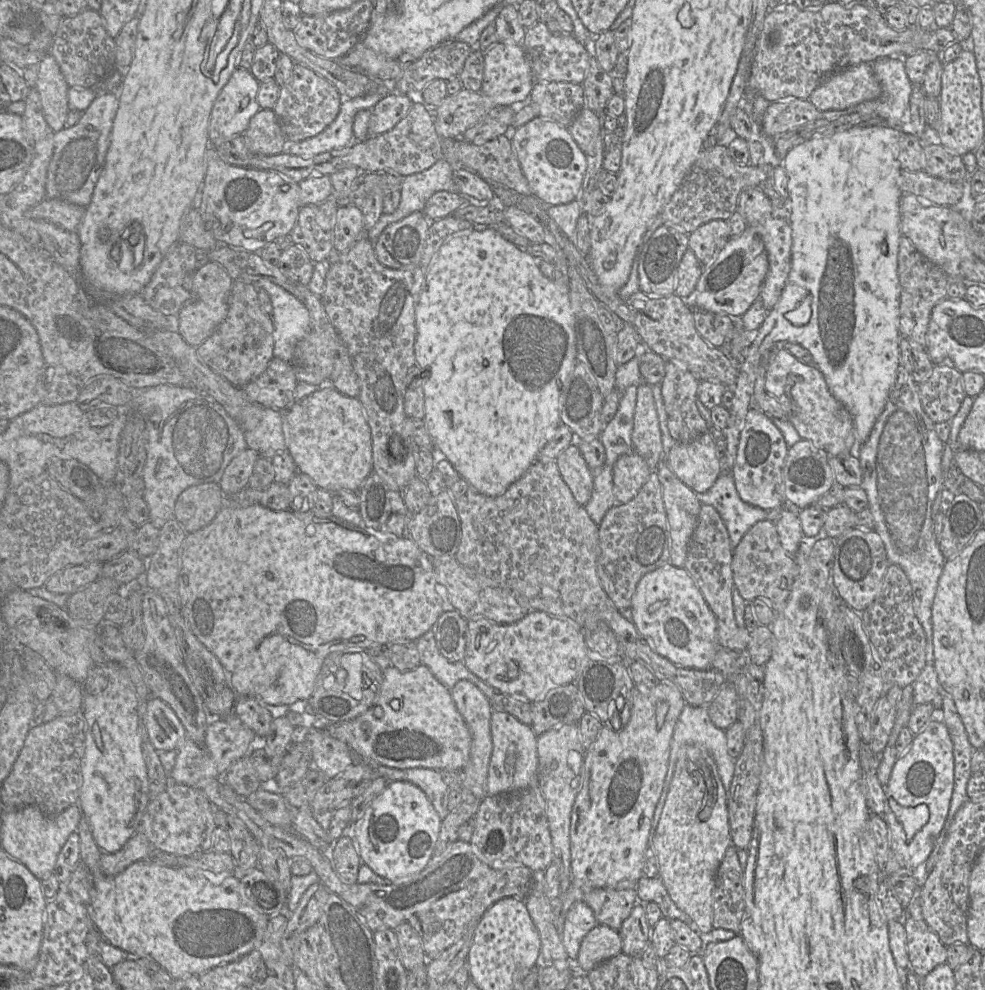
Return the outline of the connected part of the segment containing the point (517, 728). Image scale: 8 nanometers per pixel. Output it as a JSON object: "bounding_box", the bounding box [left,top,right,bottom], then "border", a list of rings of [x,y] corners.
{"bounding_box":[486,710,538,795],"border":[[[493,710],[490,729],[493,750],[486,782],[488,795],[496,795],[538,786],[538,736],[532,727],[520,722],[511,714]]]}

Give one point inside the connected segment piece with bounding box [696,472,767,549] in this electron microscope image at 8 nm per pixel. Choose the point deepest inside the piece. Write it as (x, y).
(738, 516)

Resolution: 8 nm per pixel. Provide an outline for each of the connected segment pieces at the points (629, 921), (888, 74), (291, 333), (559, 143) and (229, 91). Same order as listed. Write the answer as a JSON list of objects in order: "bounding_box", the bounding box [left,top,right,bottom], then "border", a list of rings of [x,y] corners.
[{"bounding_box":[618,903,651,958],"border":[[[637,903],[618,930],[622,940],[622,952],[632,958],[641,957],[646,945],[651,942],[651,929],[644,904]]]},{"bounding_box":[822,58,913,121],"border":[[[881,58],[870,63],[875,78],[880,84],[881,95],[842,111],[822,112],[822,118],[834,121],[844,115],[872,113],[885,118],[901,120],[908,113],[913,84],[909,80],[902,58]]]},{"bounding_box":[253,279,311,363],"border":[[[261,279],[253,282],[269,295],[273,307],[271,318],[274,325],[274,358],[292,363],[297,343],[305,337],[311,325],[306,306],[279,285]]]},{"bounding_box":[509,116,587,205],"border":[[[537,116],[511,131],[509,136],[522,172],[536,198],[550,205],[575,201],[582,187],[587,162],[584,152],[566,127]]]},{"bounding_box":[208,66,260,145],"border":[[[240,66],[235,69],[212,106],[208,125],[210,145],[218,145],[234,136],[242,135],[246,131],[251,118],[260,109],[257,101],[259,87],[260,82],[249,69]]]}]

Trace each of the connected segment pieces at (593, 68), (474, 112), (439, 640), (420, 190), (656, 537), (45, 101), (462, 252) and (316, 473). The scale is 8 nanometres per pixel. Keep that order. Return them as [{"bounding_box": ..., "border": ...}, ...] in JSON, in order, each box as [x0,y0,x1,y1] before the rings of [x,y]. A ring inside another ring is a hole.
[{"bounding_box":[582,57,615,117],"border":[[[596,57],[590,58],[589,70],[582,86],[585,108],[603,117],[607,103],[615,93],[611,77],[600,67]]]},{"bounding_box":[432,88,503,139],"border":[[[463,88],[456,94],[447,95],[441,104],[432,110],[435,130],[442,139],[461,138],[468,128],[478,123],[497,107],[503,106],[496,106],[490,98],[480,92],[473,92]]]},{"bounding_box":[432,610,468,662],"border":[[[456,610],[443,612],[432,627],[439,652],[451,662],[463,661],[468,621]]]},{"bounding_box":[365,158,460,243],"border":[[[443,158],[422,172],[405,176],[398,208],[391,214],[383,213],[372,229],[365,232],[365,236],[375,243],[388,225],[423,211],[428,199],[438,191],[460,194],[453,180],[453,171],[454,167]]]},{"bounding_box":[597,471,670,609],"border":[[[653,471],[637,495],[627,503],[615,503],[598,526],[597,574],[607,596],[619,609],[631,607],[637,583],[649,571],[670,558],[670,535],[662,487]]]},{"bounding_box":[35,53,69,132],"border":[[[47,53],[41,60],[35,86],[41,99],[47,124],[54,132],[65,127],[68,107],[69,85],[65,81],[55,58]]]},{"bounding_box":[414,224,577,497],"border":[[[474,224],[474,228],[448,237],[432,256],[415,309],[415,325],[414,353],[417,364],[423,372],[425,410],[423,421],[435,449],[440,451],[454,466],[461,478],[465,479],[479,493],[490,497],[502,495],[530,468],[560,426],[561,395],[577,363],[576,316],[571,307],[567,286],[558,285],[545,277],[529,253],[504,239],[493,228]]]},{"bounding_box":[284,383,373,492],"border":[[[330,383],[321,386],[284,412],[287,451],[298,472],[307,475],[318,489],[358,492],[373,471],[371,431],[363,407],[359,399],[341,394]]]}]

